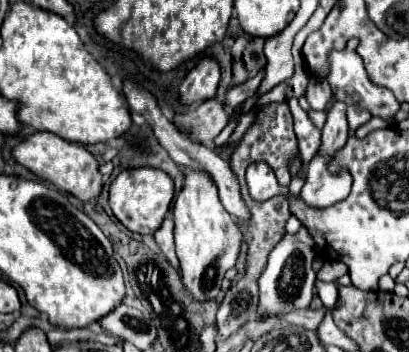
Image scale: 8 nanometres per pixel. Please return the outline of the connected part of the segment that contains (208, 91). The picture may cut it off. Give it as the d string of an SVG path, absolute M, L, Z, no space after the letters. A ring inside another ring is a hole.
M202 59L180 83L178 101L180 105L192 105L196 101L208 101L216 95L220 81L220 67L214 59Z

